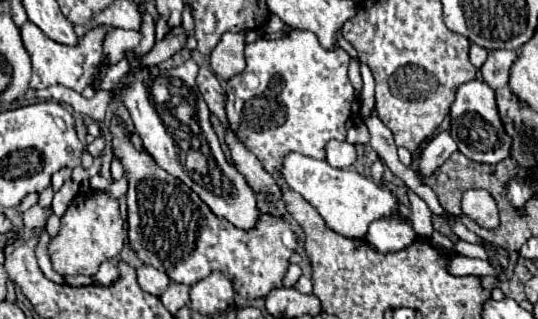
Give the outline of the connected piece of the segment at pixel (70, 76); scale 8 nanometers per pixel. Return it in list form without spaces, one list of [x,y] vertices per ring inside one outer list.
[[[27,21],[21,27],[21,37],[25,43],[25,49],[31,57],[33,63],[33,77],[31,77],[31,87],[33,89],[43,89],[49,85],[65,85],[77,93],[81,93],[85,87],[93,85],[99,79],[101,67],[107,63],[107,55],[103,51],[103,41],[105,37],[113,31],[111,25],[97,25],[89,29],[77,45],[61,45],[53,39],[49,39],[35,23]]]

